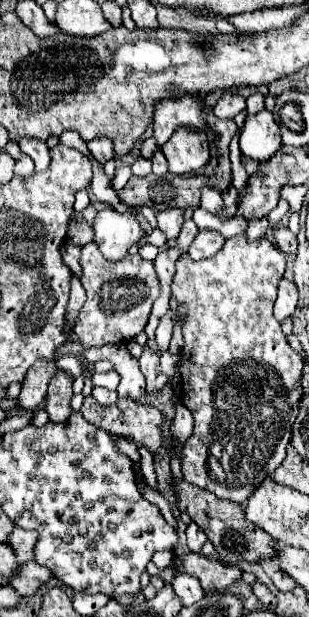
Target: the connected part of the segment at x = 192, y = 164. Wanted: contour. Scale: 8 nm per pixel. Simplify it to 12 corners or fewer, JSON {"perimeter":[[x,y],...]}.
{"perimeter":[[178,126],[162,146],[172,174],[210,162],[206,132]]}

